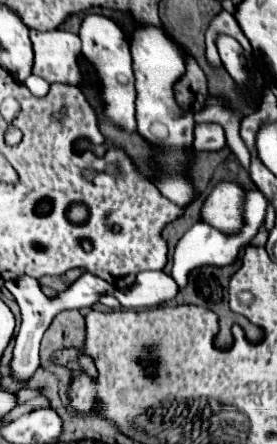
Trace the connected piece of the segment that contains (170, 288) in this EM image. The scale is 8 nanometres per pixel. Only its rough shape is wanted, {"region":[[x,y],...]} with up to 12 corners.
{"region":[[141,272],[117,290],[123,308],[151,308],[175,298],[165,272]]}

